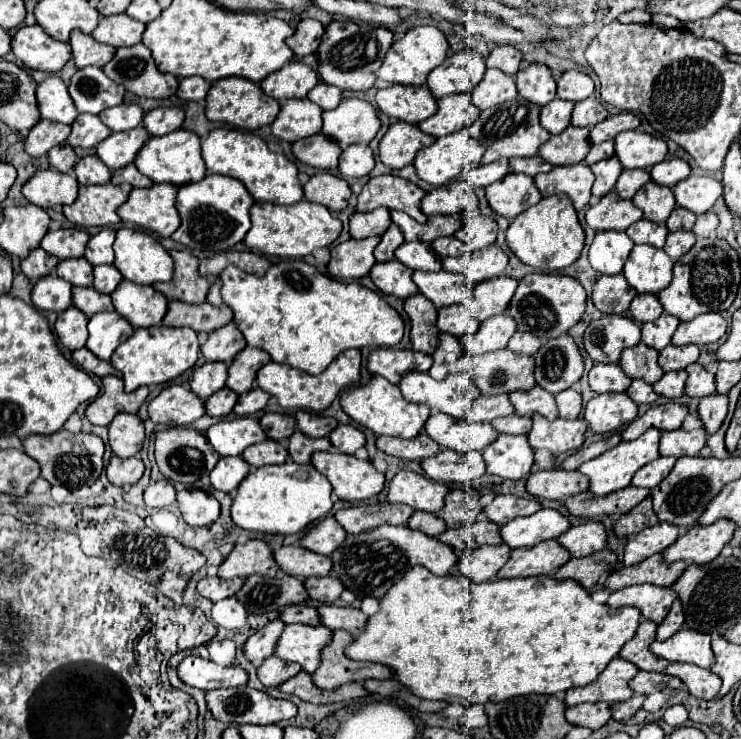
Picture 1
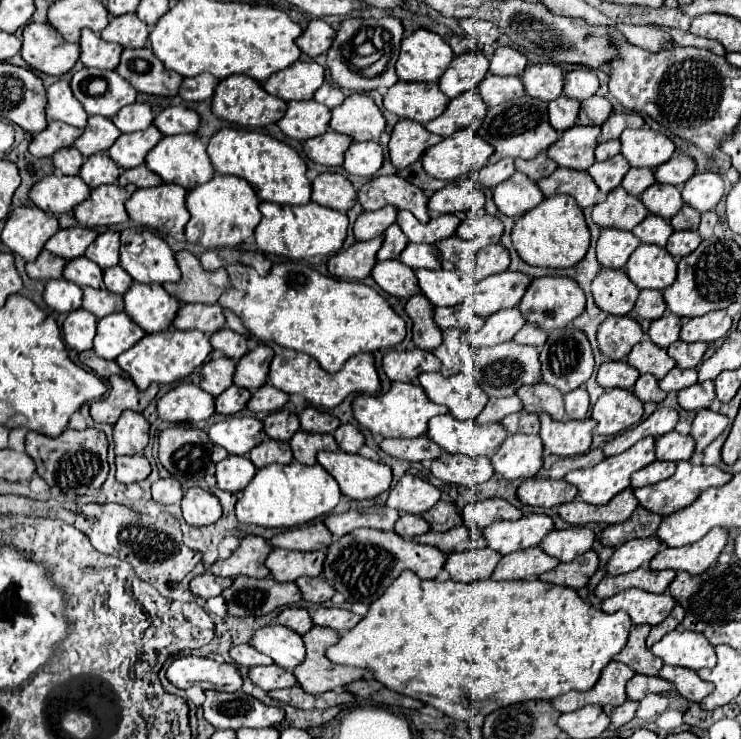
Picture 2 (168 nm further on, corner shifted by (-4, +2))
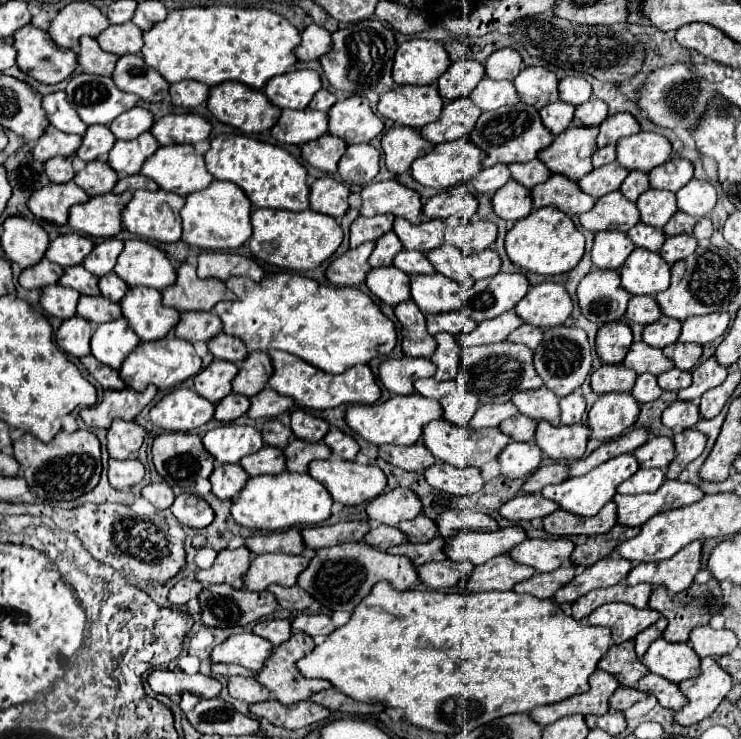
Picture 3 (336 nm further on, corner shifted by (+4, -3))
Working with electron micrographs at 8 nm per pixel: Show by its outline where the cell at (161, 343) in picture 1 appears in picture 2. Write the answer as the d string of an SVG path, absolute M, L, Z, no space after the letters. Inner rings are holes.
M172 326L172 328L158 332L158 334L146 334L144 338L140 338L136 342L136 346L132 346L122 356L118 356L116 362L124 372L128 372L128 376L138 386L138 390L146 390L152 382L172 384L172 382L186 378L206 360L206 356L210 352L212 352L212 346L202 332L198 332L198 330L176 330Z

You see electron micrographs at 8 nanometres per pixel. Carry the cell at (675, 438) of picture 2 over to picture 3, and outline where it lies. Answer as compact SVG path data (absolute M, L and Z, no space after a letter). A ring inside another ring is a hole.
M650 437L632 453L640 467L644 469L666 469L670 459L674 459L674 443L668 437Z

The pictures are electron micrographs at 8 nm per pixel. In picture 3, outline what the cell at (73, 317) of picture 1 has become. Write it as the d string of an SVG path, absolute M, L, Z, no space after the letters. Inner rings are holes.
M80 315L66 319L56 333L56 343L62 351L74 357L90 355L90 321Z

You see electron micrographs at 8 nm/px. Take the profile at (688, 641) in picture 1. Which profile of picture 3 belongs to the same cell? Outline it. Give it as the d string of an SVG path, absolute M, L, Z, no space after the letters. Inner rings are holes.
M662 637L650 645L642 663L672 683L682 683L700 671L700 657L688 643L666 643Z

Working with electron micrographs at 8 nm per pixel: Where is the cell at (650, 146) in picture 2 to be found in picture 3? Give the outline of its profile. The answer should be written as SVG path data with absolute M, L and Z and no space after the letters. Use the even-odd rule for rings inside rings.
M640 131L630 137L622 137L618 141L618 161L628 171L644 171L658 167L660 163L666 163L672 153L670 141L658 133L646 133Z

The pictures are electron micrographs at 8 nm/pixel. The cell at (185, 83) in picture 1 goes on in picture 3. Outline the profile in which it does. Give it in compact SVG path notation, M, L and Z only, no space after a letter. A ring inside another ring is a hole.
M188 79L188 81L174 83L170 87L170 97L172 97L172 103L178 107L198 107L208 99L208 91L210 91L208 85Z

